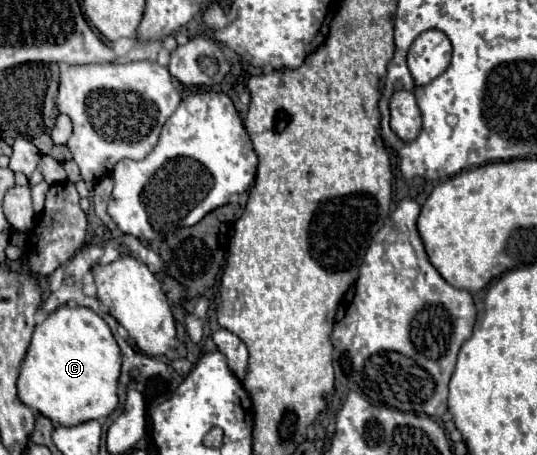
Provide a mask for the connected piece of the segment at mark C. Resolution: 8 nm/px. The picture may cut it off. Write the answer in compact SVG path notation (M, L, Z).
M61 306L55 312L51 312L43 324L35 326L17 380L19 400L29 408L37 410L41 416L61 426L77 426L81 422L101 420L107 418L117 408L119 370L121 370L121 352L107 322L101 316L97 316L91 308Z

